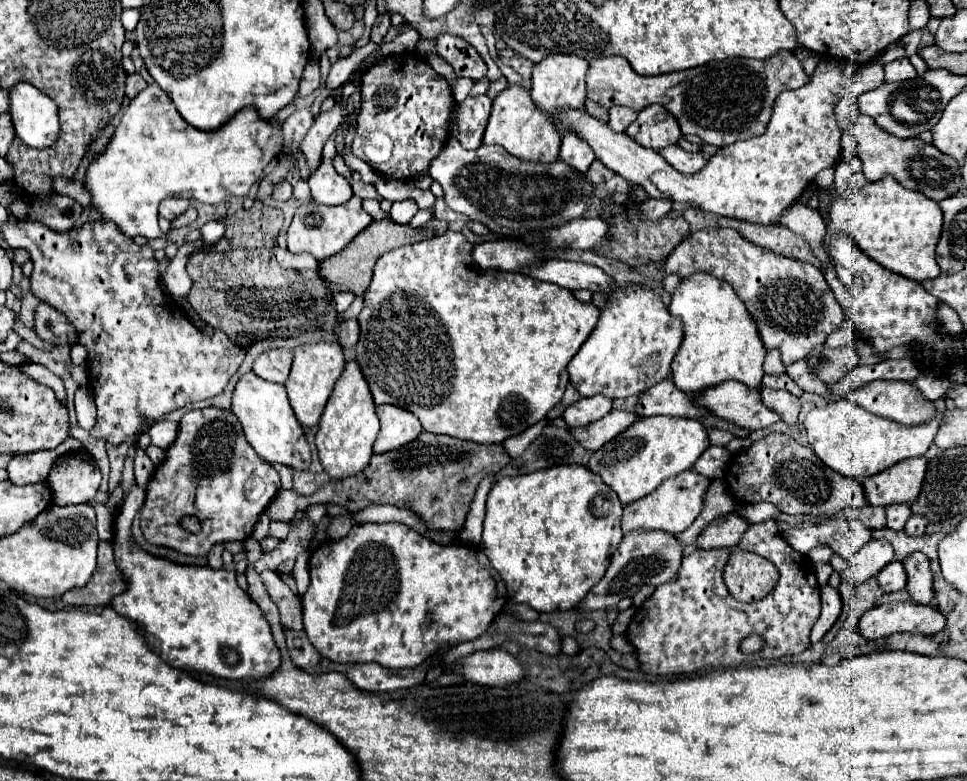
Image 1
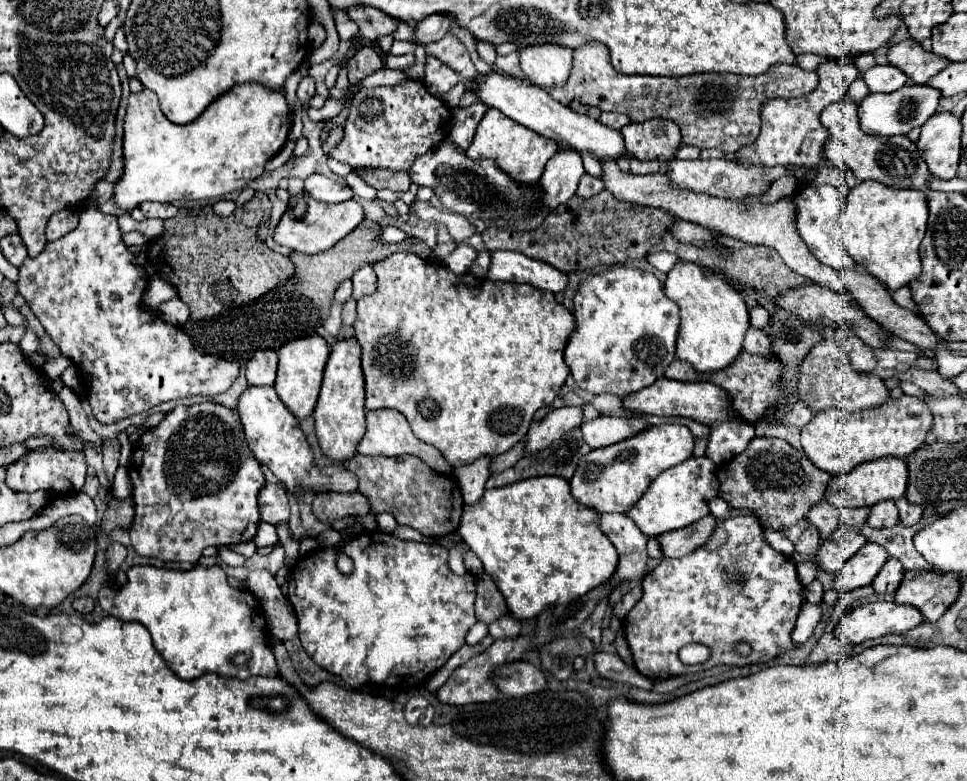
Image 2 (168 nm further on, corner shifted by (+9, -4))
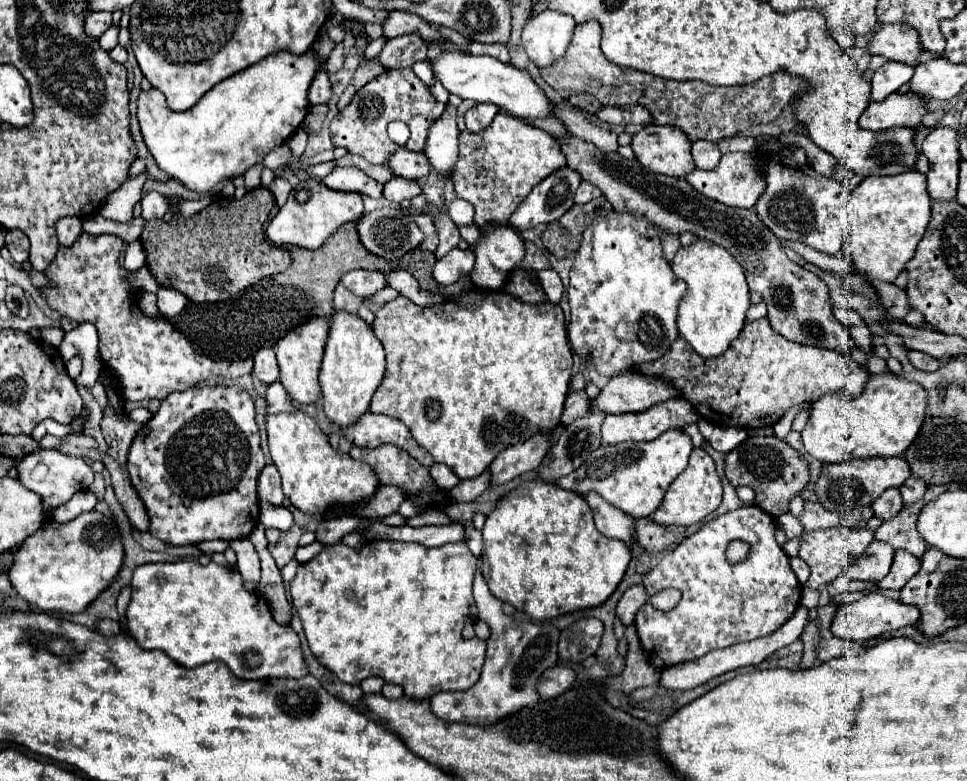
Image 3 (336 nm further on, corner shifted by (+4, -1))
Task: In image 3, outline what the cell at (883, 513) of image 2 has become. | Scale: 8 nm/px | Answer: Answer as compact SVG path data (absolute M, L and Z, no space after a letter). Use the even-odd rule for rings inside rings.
M886 489L886 493L882 493L874 503L872 503L872 509L874 509L874 515L882 521L886 519L892 519L894 515L898 515L898 511L902 509L902 497L900 497L900 491L898 489Z

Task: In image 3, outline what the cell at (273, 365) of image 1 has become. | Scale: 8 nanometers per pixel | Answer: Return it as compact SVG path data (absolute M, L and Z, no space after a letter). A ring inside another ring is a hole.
M260 349L254 355L254 375L264 381L264 383L274 383L280 377L280 369L276 363L276 355L274 349Z

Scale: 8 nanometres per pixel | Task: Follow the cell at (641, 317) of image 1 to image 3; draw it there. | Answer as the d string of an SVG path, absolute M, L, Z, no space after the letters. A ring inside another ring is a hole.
M612 209L608 215L594 219L590 227L586 227L576 251L568 287L568 339L582 359L590 359L594 363L598 373L608 373L610 377L614 377L618 373L632 371L642 361L660 359L678 337L676 315L684 291L686 283L674 275L670 263L664 257L660 229L644 215L618 213Z

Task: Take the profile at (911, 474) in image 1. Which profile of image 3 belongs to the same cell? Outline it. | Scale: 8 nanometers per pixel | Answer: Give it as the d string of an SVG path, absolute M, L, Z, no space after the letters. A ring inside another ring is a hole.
M890 457L890 459L854 459L846 463L824 463L820 477L816 481L816 495L824 509L832 513L846 513L850 507L860 505L872 505L886 489L900 487L910 475L910 465L902 457Z

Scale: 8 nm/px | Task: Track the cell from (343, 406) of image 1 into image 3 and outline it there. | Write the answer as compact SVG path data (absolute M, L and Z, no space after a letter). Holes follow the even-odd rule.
M344 309L334 311L328 341L324 347L324 359L320 369L320 387L324 399L324 413L340 427L352 425L370 407L372 395L384 377L384 347L376 339L372 327L354 313Z

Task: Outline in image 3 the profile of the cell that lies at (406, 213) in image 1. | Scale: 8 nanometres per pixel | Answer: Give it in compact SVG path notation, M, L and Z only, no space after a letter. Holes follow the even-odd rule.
M394 177L384 185L384 197L388 201L394 201L394 203L400 203L402 199L412 199L420 193L422 193L422 189L420 189L418 181L414 181L414 179Z

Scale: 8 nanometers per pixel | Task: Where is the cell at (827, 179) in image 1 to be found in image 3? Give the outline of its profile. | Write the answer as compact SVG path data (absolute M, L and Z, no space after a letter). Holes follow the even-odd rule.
M726 153L714 171L694 169L694 173L686 175L686 181L708 199L714 199L728 207L740 207L740 209L752 209L764 187L760 161L754 153Z

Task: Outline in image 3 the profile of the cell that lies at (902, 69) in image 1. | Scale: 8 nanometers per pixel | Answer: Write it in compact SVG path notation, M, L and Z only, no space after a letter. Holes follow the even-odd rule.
M898 61L884 63L872 77L872 101L882 101L910 81L914 67Z

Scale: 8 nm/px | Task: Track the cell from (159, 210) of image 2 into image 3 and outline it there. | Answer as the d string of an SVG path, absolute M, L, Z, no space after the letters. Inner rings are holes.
M150 191L142 197L142 217L144 219L162 219L168 211L168 199L158 191Z

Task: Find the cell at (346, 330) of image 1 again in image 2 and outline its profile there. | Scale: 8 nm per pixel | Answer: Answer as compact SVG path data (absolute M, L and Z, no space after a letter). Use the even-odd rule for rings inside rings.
M355 300L343 304L343 328L351 328L355 322Z

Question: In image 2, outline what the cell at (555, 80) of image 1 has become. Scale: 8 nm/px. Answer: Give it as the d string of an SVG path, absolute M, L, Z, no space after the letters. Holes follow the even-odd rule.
M529 46L521 50L521 70L527 82L551 90L565 86L573 68L573 50L563 46Z

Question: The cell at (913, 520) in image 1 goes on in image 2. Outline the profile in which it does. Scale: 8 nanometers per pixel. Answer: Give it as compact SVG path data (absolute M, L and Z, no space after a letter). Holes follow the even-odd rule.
M905 498L895 502L899 508L899 520L903 526L915 526L921 520L923 510L919 506L909 506L909 502L905 502Z

